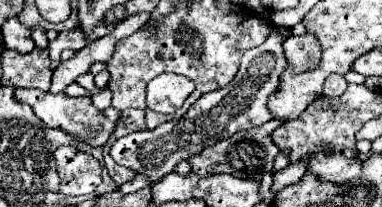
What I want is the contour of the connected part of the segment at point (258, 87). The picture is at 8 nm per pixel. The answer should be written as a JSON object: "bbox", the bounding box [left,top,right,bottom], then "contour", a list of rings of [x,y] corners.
{"bbox":[111,27,287,183],"contour":[[[273,27],[263,45],[249,49],[243,55],[239,73],[233,77],[229,85],[199,97],[181,119],[163,123],[155,129],[129,133],[117,139],[111,147],[111,157],[115,159],[115,163],[129,167],[135,173],[143,173],[153,183],[157,183],[167,173],[173,173],[179,161],[201,153],[205,147],[211,147],[217,141],[227,139],[241,129],[251,129],[267,123],[271,119],[271,113],[267,111],[267,97],[277,89],[279,77],[287,65],[283,55],[285,37],[281,37],[279,29],[281,27]]]}

